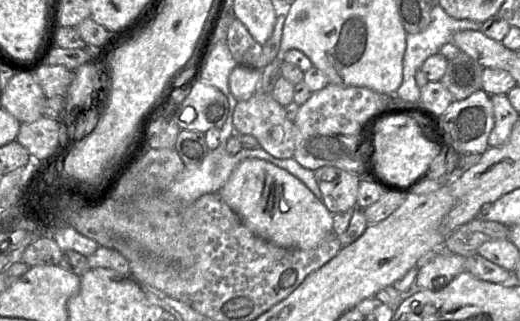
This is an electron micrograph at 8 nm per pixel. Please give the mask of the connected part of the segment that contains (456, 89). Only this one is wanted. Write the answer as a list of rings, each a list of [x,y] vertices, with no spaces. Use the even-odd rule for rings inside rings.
[[[464,52],[448,60],[446,71],[440,82],[451,93],[454,100],[463,100],[482,89],[484,67]]]

